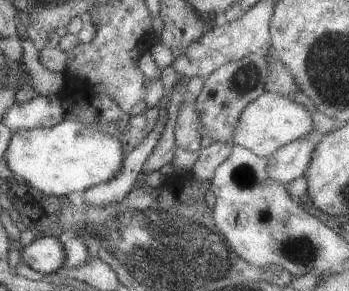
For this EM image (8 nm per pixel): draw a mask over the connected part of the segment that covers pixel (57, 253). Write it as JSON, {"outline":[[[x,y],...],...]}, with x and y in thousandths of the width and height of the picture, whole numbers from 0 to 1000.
{"outline":[[[163,814],[100,818],[54,863],[57,904],[115,945],[155,938],[178,914],[183,863]]]}

